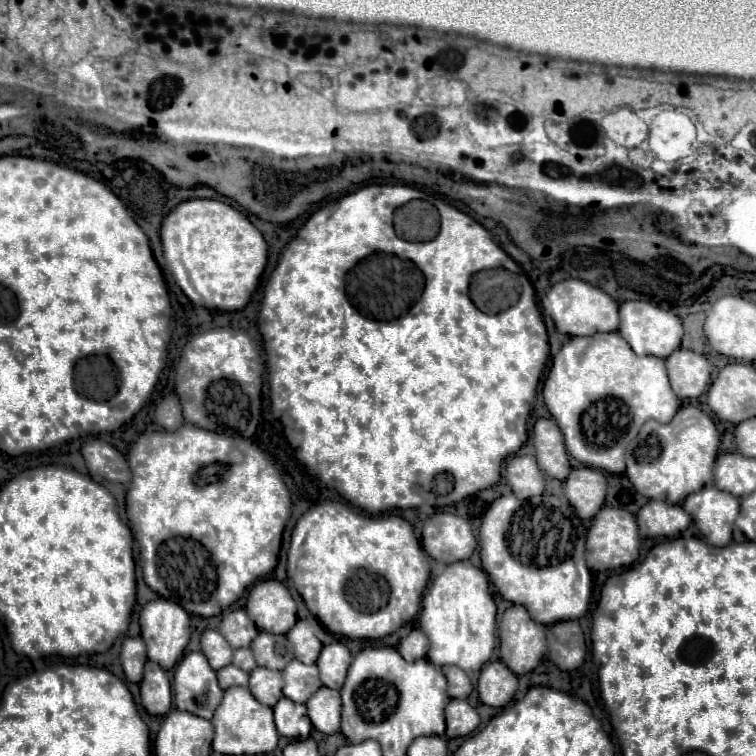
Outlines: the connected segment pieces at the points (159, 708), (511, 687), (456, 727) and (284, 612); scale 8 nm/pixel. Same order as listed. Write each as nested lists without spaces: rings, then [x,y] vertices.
[[[148,662],[144,668],[144,680],[140,682],[142,706],[154,714],[164,716],[172,704],[172,690],[166,672],[156,666],[156,662]]]
[[[488,662],[478,678],[478,696],[492,708],[506,706],[518,688],[518,678],[504,666],[504,662]]]
[[[450,700],[446,706],[446,736],[458,738],[472,734],[480,724],[478,712],[466,700]]]
[[[260,580],[248,592],[246,612],[260,630],[286,634],[296,624],[296,604],[278,580]]]

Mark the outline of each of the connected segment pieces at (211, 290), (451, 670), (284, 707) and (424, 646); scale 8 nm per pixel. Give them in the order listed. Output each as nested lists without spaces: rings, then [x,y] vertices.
[[[215,199],[184,200],[164,218],[160,238],[164,260],[172,270],[176,284],[182,288],[182,291],[175,290],[180,304],[190,302],[180,299],[181,296],[188,296],[194,304],[208,310],[222,312],[242,310],[248,304],[258,278],[264,272],[268,246],[260,230],[240,210]]]
[[[444,666],[442,668],[446,680],[448,680],[448,696],[450,698],[468,698],[468,694],[472,692],[472,684],[466,676],[464,670],[460,670],[458,666]]]
[[[280,698],[280,702],[274,706],[274,722],[280,736],[286,738],[308,738],[312,730],[306,706],[296,704],[290,698]]]
[[[416,628],[416,630],[412,630],[406,638],[400,640],[398,652],[400,652],[402,658],[408,660],[408,662],[426,658],[426,652],[428,652],[428,638]]]

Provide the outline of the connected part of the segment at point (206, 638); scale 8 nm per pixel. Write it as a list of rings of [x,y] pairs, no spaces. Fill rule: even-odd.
[[[206,630],[202,634],[202,652],[208,658],[212,670],[220,670],[232,662],[232,648],[218,630]]]

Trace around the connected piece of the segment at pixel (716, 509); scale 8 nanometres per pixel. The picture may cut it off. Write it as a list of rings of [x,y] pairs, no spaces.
[[[714,484],[690,494],[682,508],[688,510],[696,528],[712,546],[728,546],[732,542],[732,528],[736,520],[736,496],[718,490]]]

